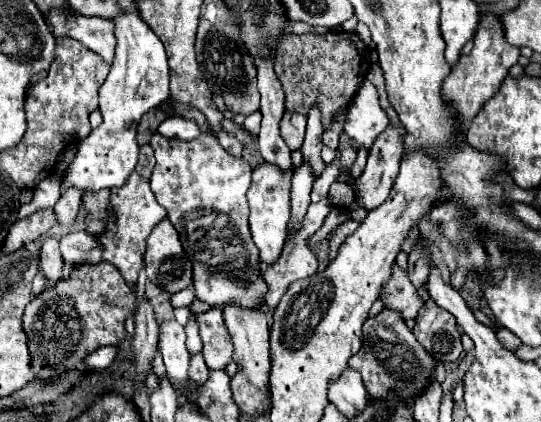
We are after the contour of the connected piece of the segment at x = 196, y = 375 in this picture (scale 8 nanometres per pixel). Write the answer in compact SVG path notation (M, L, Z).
M200 352L192 354L192 358L190 358L190 376L196 384L202 384L204 380L208 380L208 366Z

